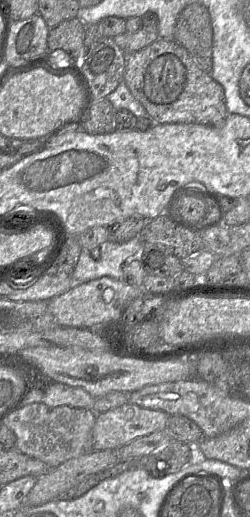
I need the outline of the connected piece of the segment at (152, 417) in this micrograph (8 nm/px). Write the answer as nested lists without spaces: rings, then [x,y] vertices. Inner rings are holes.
[[[133,403],[96,415],[93,427],[94,450],[117,450],[131,441],[164,430],[169,415]]]

